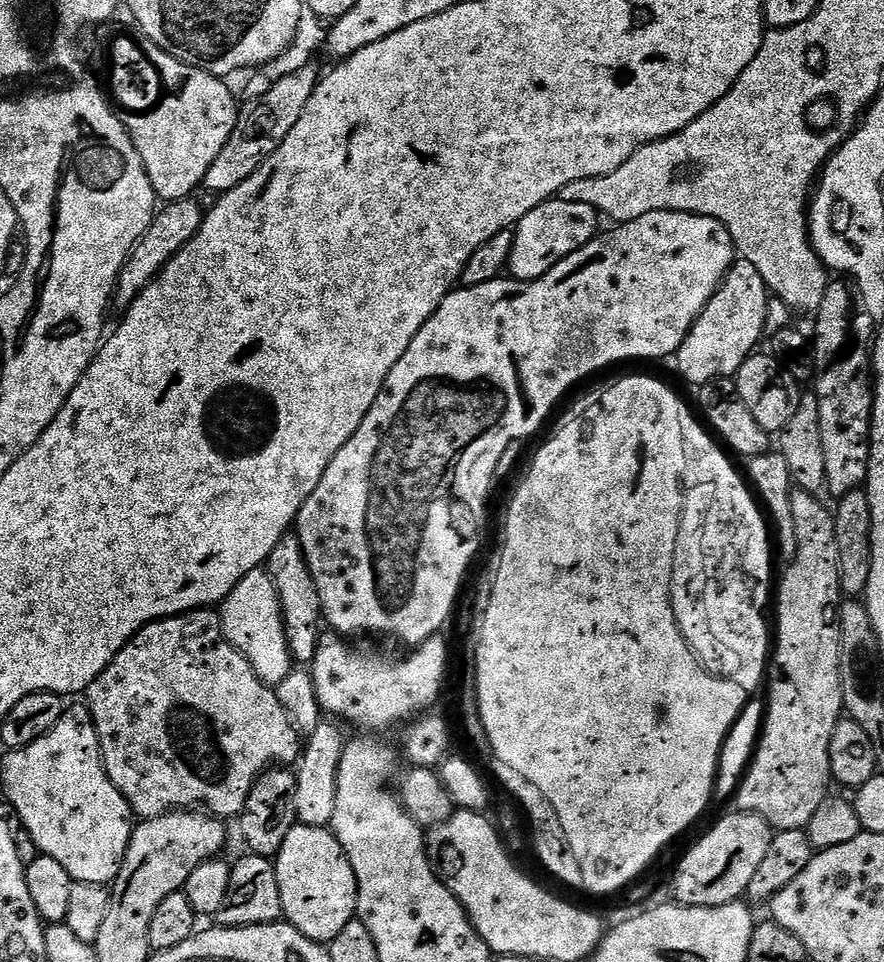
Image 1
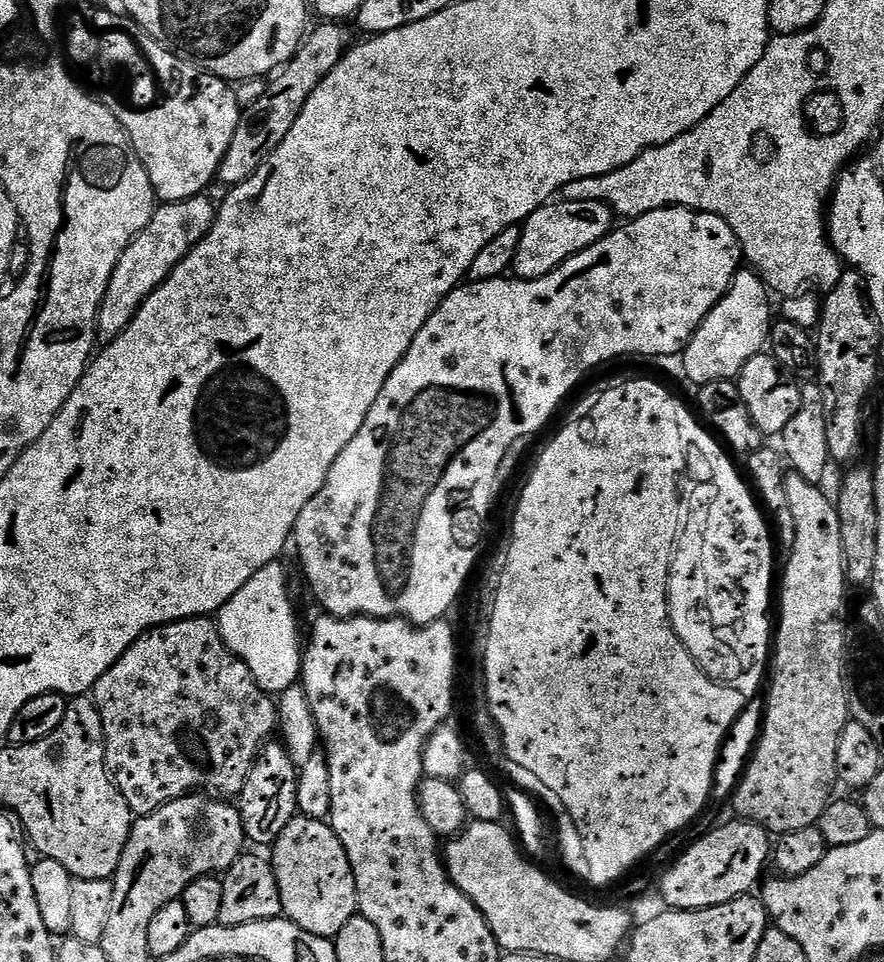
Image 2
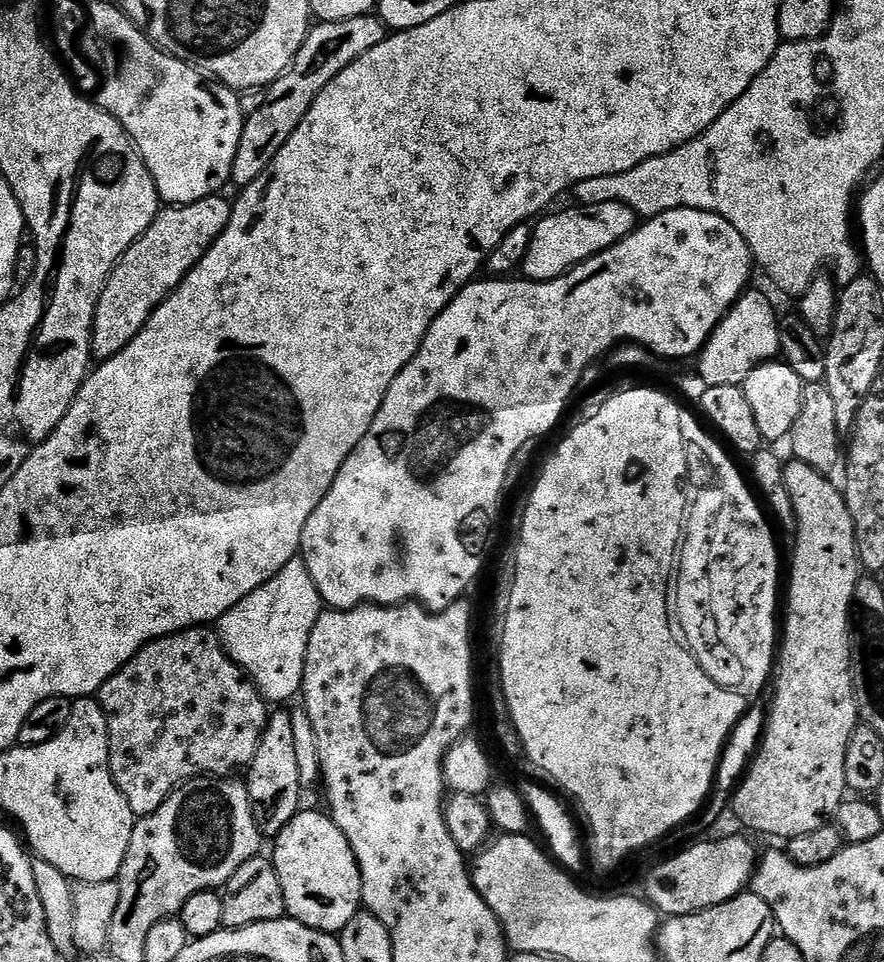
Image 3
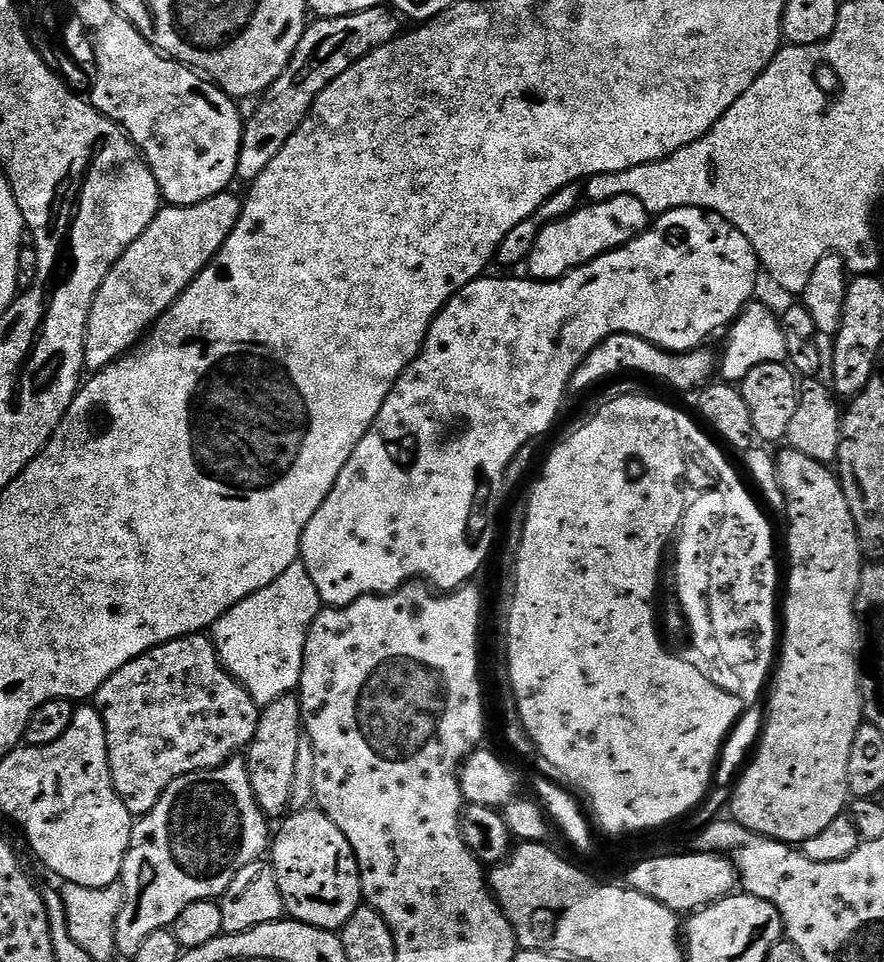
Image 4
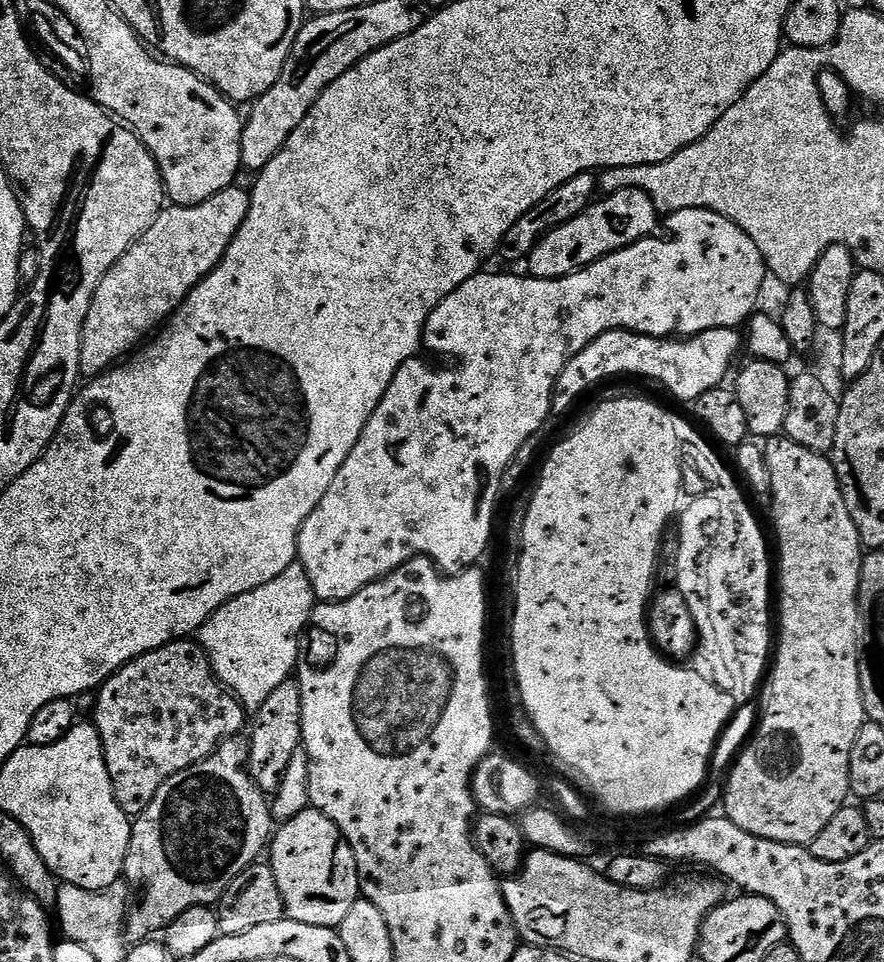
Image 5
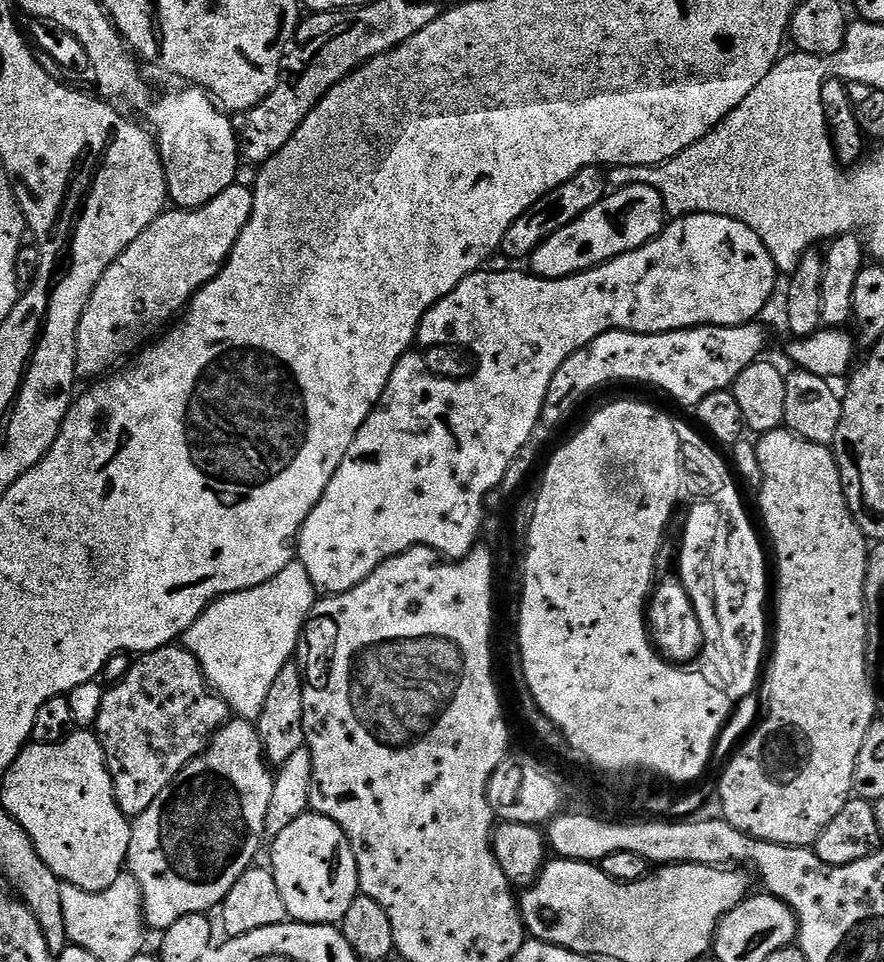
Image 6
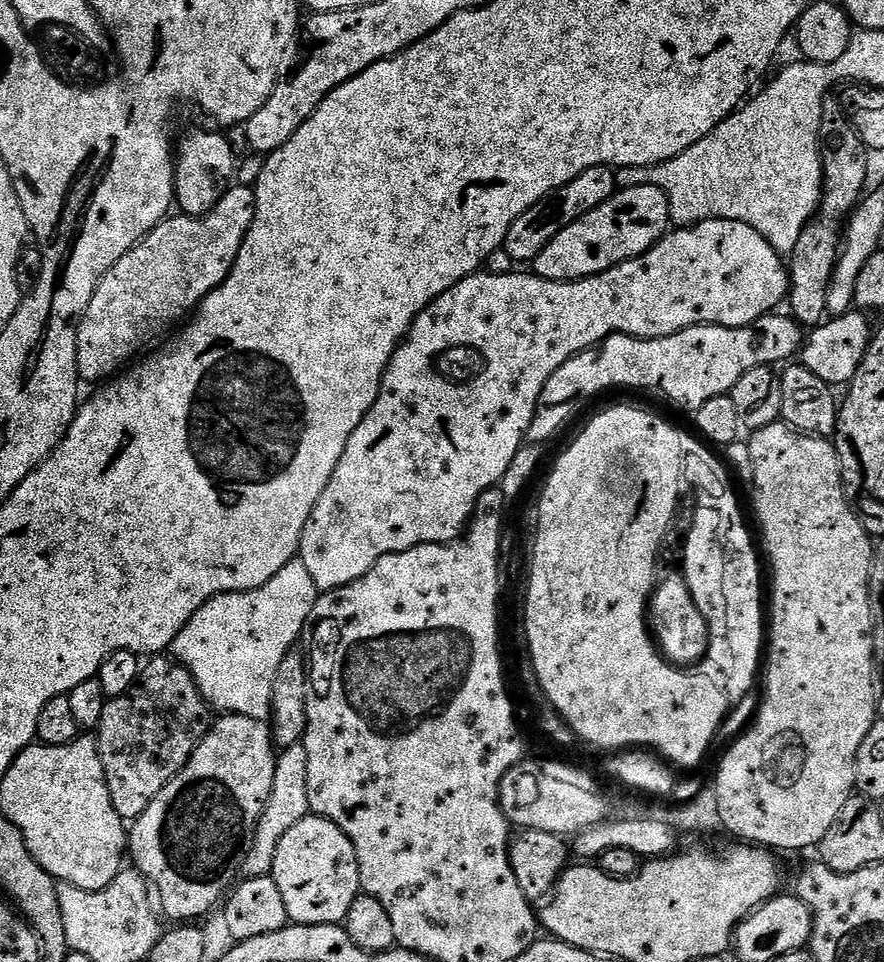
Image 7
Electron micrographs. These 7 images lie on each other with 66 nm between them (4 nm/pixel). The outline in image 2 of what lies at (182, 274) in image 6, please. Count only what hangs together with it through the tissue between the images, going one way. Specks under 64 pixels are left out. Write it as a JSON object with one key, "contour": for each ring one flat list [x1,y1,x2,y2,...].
{"contour":[[201,194,182,203,159,205,151,221,123,252,111,275,110,286,104,295,97,320,97,341,101,345,111,344,124,332,146,299,162,282,168,280,169,274,193,250,193,246,212,229,218,210,215,203,212,204,206,197]]}

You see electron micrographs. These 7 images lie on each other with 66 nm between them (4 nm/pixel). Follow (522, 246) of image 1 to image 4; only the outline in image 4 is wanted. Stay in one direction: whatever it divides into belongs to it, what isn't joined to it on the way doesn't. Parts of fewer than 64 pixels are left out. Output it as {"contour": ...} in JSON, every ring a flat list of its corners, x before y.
{"contour":[[619,196,618,198,610,198,610,202,589,203,587,206,581,206,571,216,567,216,565,220,557,220,555,224,548,224,540,231,528,255,528,275,533,280,545,282,560,280,567,272,573,272,574,269,589,264,602,254,626,246,631,240,648,231,649,227,650,214,646,210,646,206,642,206,642,202,638,202,638,198]]}

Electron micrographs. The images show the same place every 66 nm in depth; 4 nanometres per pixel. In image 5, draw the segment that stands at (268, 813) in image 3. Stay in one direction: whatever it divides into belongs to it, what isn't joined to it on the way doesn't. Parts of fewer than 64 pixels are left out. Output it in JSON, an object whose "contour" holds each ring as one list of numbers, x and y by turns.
{"contour":[[292,678,282,682,282,686,278,686,278,690,274,690,274,694,266,698,266,702,262,702,260,709,254,713,253,720,256,721,253,724,251,721,250,724,252,736,247,737,248,772,251,773,252,780,260,787,261,792,274,794,282,786,282,778,286,778,286,770,290,766,290,758,294,758,294,750,301,748,304,742,302,738,302,690,299,683]]}

